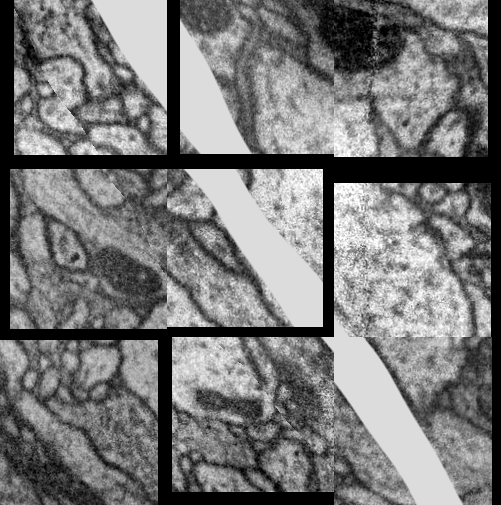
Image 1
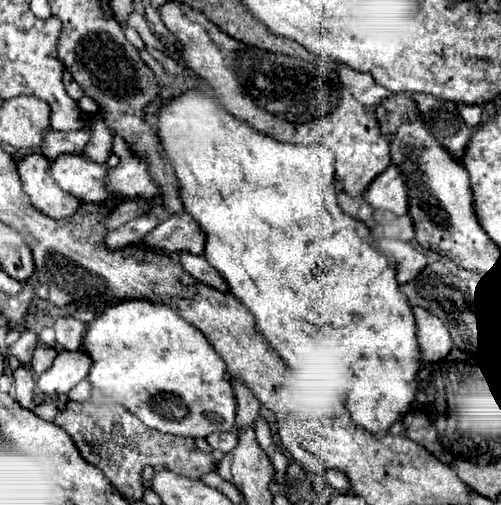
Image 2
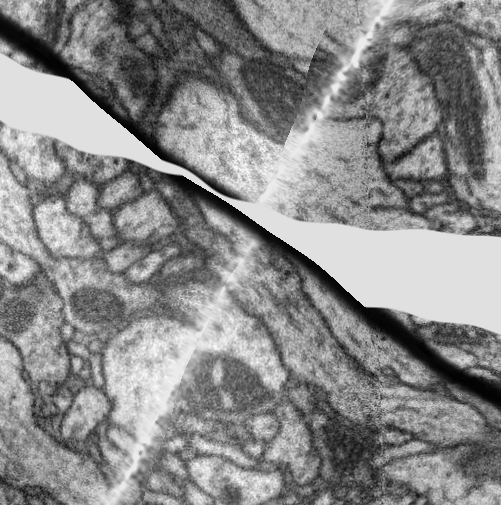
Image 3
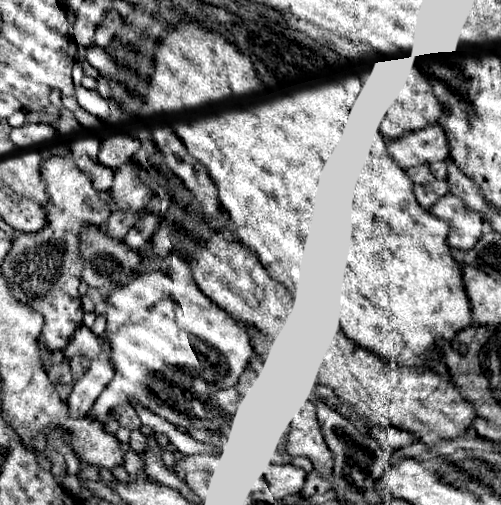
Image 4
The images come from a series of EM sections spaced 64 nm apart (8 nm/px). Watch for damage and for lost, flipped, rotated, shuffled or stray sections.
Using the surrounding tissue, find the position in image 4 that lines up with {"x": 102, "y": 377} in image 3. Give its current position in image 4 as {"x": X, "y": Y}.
{"x": 113, "y": 335}

